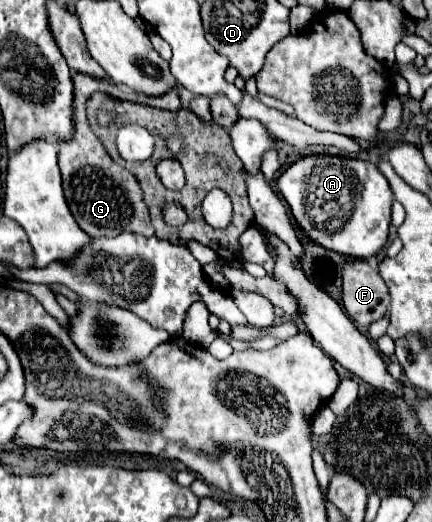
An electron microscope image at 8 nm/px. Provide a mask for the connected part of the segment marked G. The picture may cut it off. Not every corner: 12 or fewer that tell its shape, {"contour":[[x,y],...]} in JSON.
{"contour":[[73,72],[73,136],[59,142],[65,200],[89,236],[153,236],[137,178],[85,118],[101,90],[181,108],[179,88],[137,94]]}

